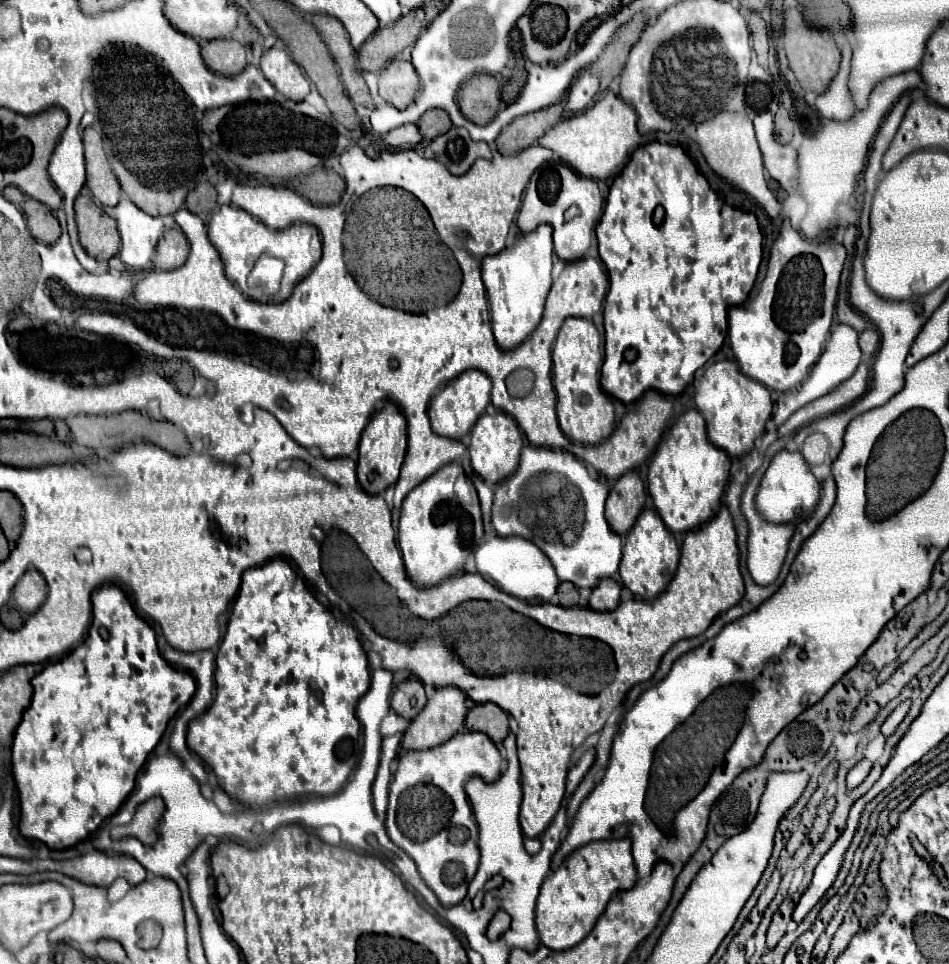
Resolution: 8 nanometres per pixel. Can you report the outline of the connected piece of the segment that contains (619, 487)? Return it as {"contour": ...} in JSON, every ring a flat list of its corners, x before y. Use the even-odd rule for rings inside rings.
{"contour":[[627,471,615,481,605,505,605,517,611,529,623,535,635,523,635,517,641,513,643,503,645,485,639,477,639,471]]}

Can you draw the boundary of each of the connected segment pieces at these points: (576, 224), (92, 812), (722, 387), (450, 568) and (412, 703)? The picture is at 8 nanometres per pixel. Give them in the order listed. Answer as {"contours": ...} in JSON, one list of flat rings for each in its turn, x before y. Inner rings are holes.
{"contours":[[[559,161,555,165,547,165,535,171,527,183,523,197,525,197,525,205,521,205,517,219,517,225,523,233,535,229,539,223,549,223,553,225,553,245,557,257,567,261,567,259,579,259,587,253,591,245,593,229,603,213,603,197,599,193,595,179,571,171,571,167],[569,207,577,207,579,215,573,219,565,219,565,211]],[[103,585,101,589,97,589,93,593,93,621,91,621,91,629,87,631,87,637,65,659,47,665,39,675,35,675,31,685,33,685,33,691,35,691,33,701,31,701,29,709,25,711,23,719,21,719,21,723,15,731,15,741,13,741,13,775,15,775,15,781,17,781,19,793,21,793,19,831,21,831,23,837,43,841,51,849,67,849,67,847,73,847,79,841,87,839,103,823,103,819,111,817,121,807,121,803,129,797,129,793,135,787,135,777,137,777,139,769,143,767,147,755,159,743,161,735,167,729,169,719,177,713,177,709,181,705,189,703,189,699,193,697,193,693,197,689,197,683,195,683,195,679,189,671,175,669,161,657,153,629,137,615,137,611,133,609,125,591,117,585]],[[723,359,707,367,703,373,697,393,697,409,707,421,707,435,713,445,727,451,731,457,741,457,753,449,755,439,765,431,765,423,771,415,771,393,759,381,743,375,735,361]],[[459,463,443,465,403,499,397,541,409,577,421,587,437,585,443,579,465,571,467,551,483,541,479,499,471,481,467,483,471,491,469,503,459,503,455,493,455,481,461,475,465,475,465,471]],[[405,679,395,687,391,697,391,709,401,717,413,719,425,707,425,689,419,679]]]}

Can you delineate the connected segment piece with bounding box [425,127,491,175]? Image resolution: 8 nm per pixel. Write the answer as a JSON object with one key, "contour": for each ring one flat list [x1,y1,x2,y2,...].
{"contour":[[451,127,425,147,425,157,441,161,453,175,463,175,475,159,491,159,491,149,483,141,473,141,467,129]]}

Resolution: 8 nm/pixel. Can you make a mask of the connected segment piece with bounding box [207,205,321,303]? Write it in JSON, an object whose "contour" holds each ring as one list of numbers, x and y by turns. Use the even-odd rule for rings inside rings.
{"contour":[[221,205,211,215,211,219,207,223,207,233,209,233,209,241,213,243,213,247,217,249,219,257,225,265,227,279,235,281,239,285,239,289,247,297,253,297,255,301,271,301,271,303,285,301,291,295,291,289,295,287,295,283,299,283,303,277,307,277,307,273,317,265,317,261,321,257,321,239,319,239,319,231,313,225,297,223,297,225,289,225,285,229,269,229,259,219,253,219,253,215,249,215,245,209,239,209,235,205],[263,253,277,257,285,263,281,289,277,295,267,295,267,293,257,291,247,285,247,275,251,273,255,261]]}

